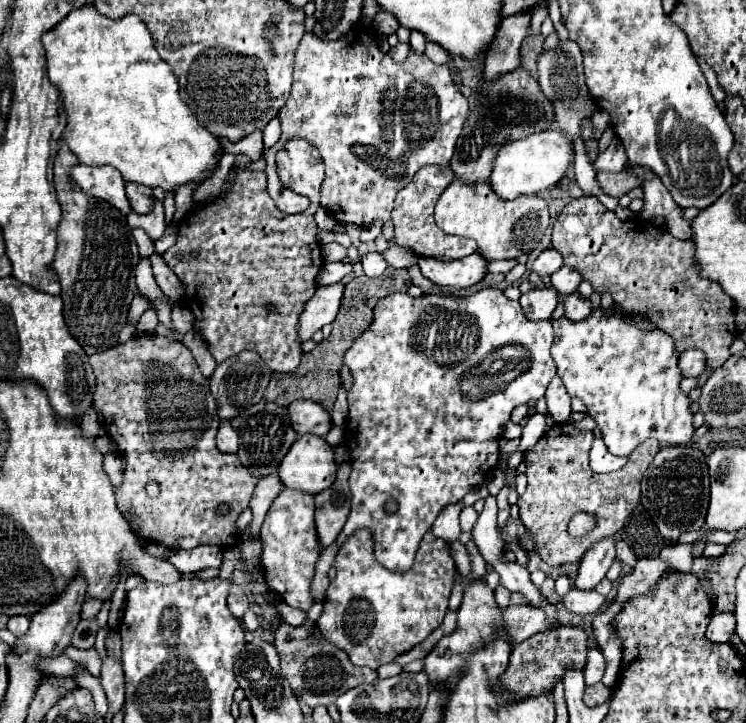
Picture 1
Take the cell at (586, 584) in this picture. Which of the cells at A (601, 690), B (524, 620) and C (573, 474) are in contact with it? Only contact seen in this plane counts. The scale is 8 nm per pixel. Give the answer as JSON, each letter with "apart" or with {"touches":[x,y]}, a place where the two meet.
{"A":"apart","B":"apart","C":{"touches":[596,542]}}

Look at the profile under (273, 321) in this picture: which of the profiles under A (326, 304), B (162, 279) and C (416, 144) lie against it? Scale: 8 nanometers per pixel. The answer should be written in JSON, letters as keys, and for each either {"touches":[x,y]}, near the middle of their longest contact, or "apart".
{"A":{"touches":[298,316]},"B":{"touches":[176,275]},"C":{"touches":[269,194]}}

